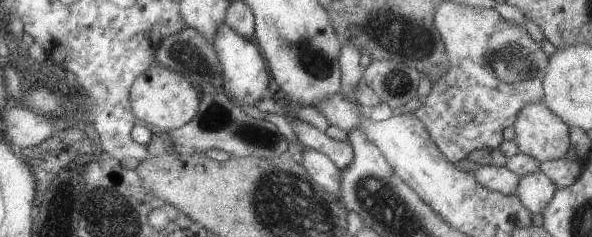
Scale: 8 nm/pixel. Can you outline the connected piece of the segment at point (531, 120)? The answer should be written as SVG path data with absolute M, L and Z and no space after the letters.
M544 101L526 103L514 121L514 141L520 153L542 161L556 161L566 155L570 127L552 113Z

